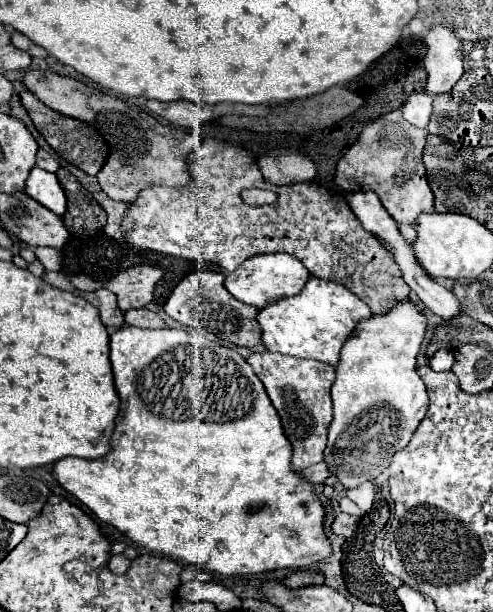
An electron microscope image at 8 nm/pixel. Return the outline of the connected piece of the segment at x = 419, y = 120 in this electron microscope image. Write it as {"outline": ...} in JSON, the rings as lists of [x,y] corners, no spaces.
{"outline":[[[413,94],[403,106],[403,118],[417,128],[427,128],[433,112],[433,98],[427,94]]]}

